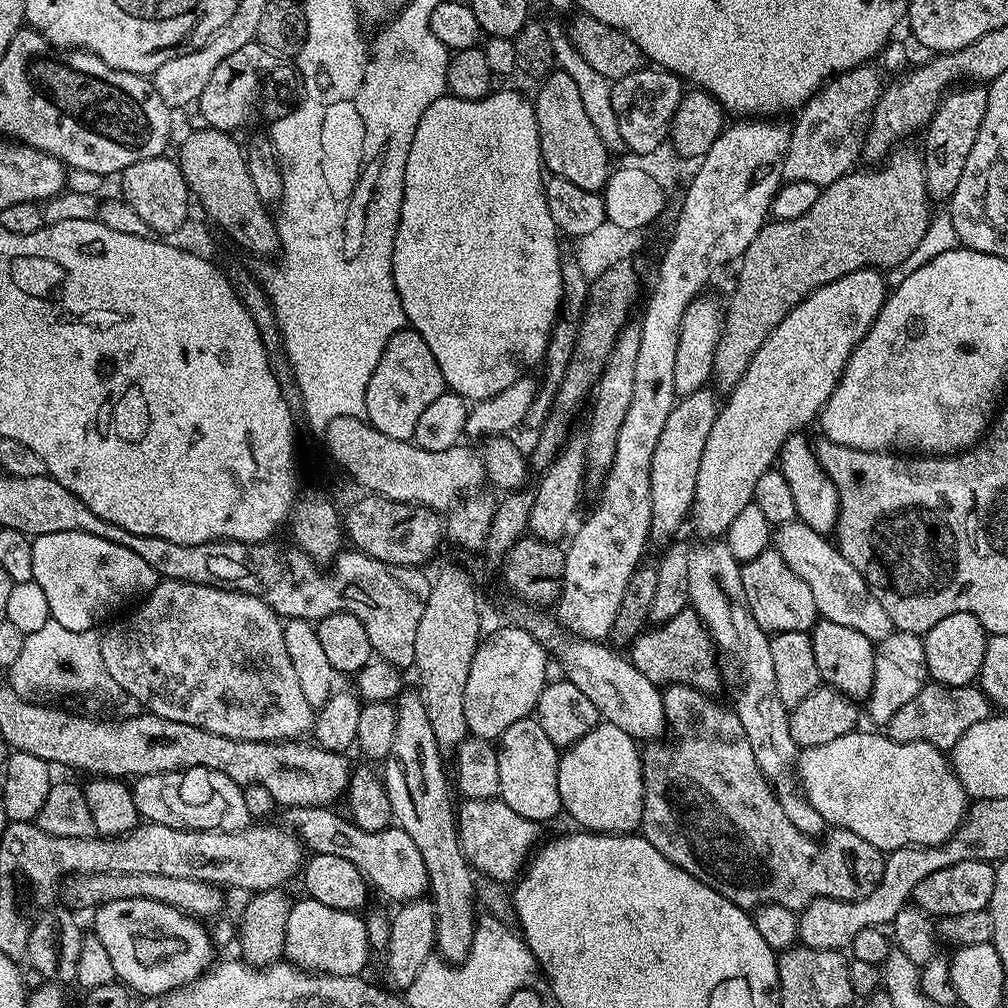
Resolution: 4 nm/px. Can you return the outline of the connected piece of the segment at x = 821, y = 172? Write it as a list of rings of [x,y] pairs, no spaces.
[[[872,66],[852,68],[823,84],[799,109],[796,125],[791,125],[783,179],[805,180],[820,186],[853,171],[866,139],[866,117],[879,100],[881,91],[880,76]]]

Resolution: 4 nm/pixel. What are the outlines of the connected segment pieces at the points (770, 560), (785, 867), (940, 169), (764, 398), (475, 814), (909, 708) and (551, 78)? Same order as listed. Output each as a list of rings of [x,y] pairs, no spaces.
[[[769,546],[758,558],[745,560],[740,565],[742,574],[742,590],[746,590],[746,602],[754,622],[762,631],[775,634],[786,630],[808,632],[818,619],[814,594],[810,594],[810,586],[786,566],[786,558],[778,554],[775,547]]]
[[[669,684],[663,689],[662,695],[666,728],[670,736],[672,732],[672,736],[676,740],[670,741],[669,744],[660,744],[664,742],[649,743],[643,749],[640,758],[644,801],[642,802],[639,831],[648,839],[650,846],[654,846],[654,850],[658,850],[658,854],[662,854],[670,862],[674,862],[674,866],[686,870],[686,874],[698,878],[703,884],[710,886],[715,892],[722,894],[730,902],[739,904],[745,910],[755,909],[762,904],[777,904],[795,909],[797,906],[810,903],[811,900],[817,900],[819,896],[838,898],[839,900],[860,900],[866,894],[870,894],[870,890],[874,890],[874,886],[878,886],[878,882],[882,882],[885,853],[881,852],[879,848],[870,846],[870,842],[866,842],[866,838],[858,838],[858,834],[837,827],[825,831],[821,840],[796,831],[790,818],[786,818],[786,813],[782,810],[772,785],[765,780],[764,774],[754,758],[754,750],[750,750],[750,742],[742,730],[742,722],[738,718],[738,714],[729,705],[727,708],[726,705],[719,704],[718,701],[712,700],[716,698],[713,698],[709,693],[701,692],[690,685]]]
[[[968,86],[972,88],[953,87],[944,93],[936,113],[928,121],[923,129],[924,148],[924,173],[926,174],[926,190],[929,201],[951,201],[954,190],[958,190],[958,181],[962,179],[962,170],[966,167],[966,157],[969,156],[974,141],[978,138],[978,129],[982,126],[982,118],[986,118],[986,102],[988,101],[988,89],[984,86]]]
[[[863,268],[854,270],[854,274],[846,274],[834,282],[814,290],[805,300],[798,302],[798,306],[794,306],[794,310],[790,310],[790,314],[786,314],[786,318],[782,318],[782,322],[778,322],[778,326],[768,335],[766,342],[762,342],[762,346],[756,351],[746,370],[746,374],[742,374],[742,378],[736,383],[735,388],[727,393],[728,401],[723,401],[720,412],[714,418],[714,427],[710,429],[710,438],[706,438],[706,450],[702,450],[702,463],[698,466],[698,486],[694,486],[694,502],[690,513],[690,524],[693,524],[704,535],[701,537],[720,538],[727,533],[730,522],[734,522],[734,518],[738,518],[739,511],[744,510],[748,504],[752,503],[754,485],[758,482],[758,478],[762,478],[762,474],[766,474],[766,470],[777,463],[780,448],[784,445],[786,438],[797,435],[811,420],[813,423],[819,417],[821,410],[824,409],[824,403],[828,401],[830,394],[834,394],[840,377],[844,374],[844,367],[848,365],[850,354],[855,350],[856,344],[868,333],[874,318],[878,318],[884,305],[884,299],[888,297],[890,284],[884,281],[884,276],[883,271],[875,268]]]
[[[499,798],[465,799],[463,803],[454,816],[462,854],[479,875],[481,872],[481,877],[497,882],[515,881],[533,855],[534,849],[541,843],[541,825],[530,818],[522,818],[522,814],[514,814],[514,810],[510,810],[510,806],[506,806],[506,802]]]
[[[929,682],[924,685],[886,726],[886,734],[898,742],[926,742],[941,750],[951,750],[970,730],[970,726],[982,722],[987,716],[993,715],[994,705],[979,686],[946,686]]]
[[[553,70],[543,77],[541,84],[544,85],[534,95],[534,107],[543,167],[553,176],[566,178],[566,182],[574,182],[574,186],[582,186],[582,190],[600,192],[610,175],[610,150],[602,142],[598,130],[594,130],[594,122],[590,122],[586,106],[582,106],[582,97],[578,94],[574,78],[565,72]]]

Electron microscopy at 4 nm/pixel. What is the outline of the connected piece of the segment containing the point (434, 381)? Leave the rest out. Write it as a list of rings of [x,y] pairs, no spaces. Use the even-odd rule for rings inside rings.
[[[405,326],[388,339],[378,366],[374,366],[374,374],[370,374],[370,386],[366,386],[366,419],[373,428],[386,434],[386,438],[412,440],[426,406],[445,391],[442,370],[434,354],[430,354],[426,338],[411,326]]]

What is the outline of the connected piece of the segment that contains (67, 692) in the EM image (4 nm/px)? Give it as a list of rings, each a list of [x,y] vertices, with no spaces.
[[[49,619],[42,629],[25,635],[22,651],[18,659],[8,670],[8,681],[13,690],[24,699],[48,698],[44,696],[76,696],[78,694],[92,694],[104,692],[106,694],[117,691],[116,683],[106,672],[102,659],[100,636],[94,631],[76,632],[66,630],[56,620]]]

